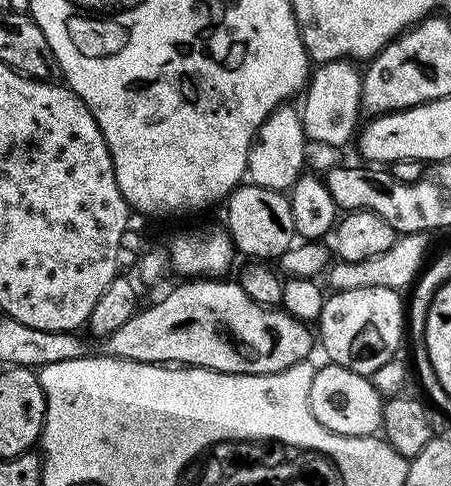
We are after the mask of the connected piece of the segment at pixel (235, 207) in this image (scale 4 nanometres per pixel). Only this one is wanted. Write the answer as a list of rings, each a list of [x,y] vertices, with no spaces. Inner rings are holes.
[[[240,183],[227,194],[227,221],[225,228],[231,235],[231,243],[247,259],[278,259],[291,248],[297,234],[293,227],[291,202],[280,190],[266,189],[252,183]]]

